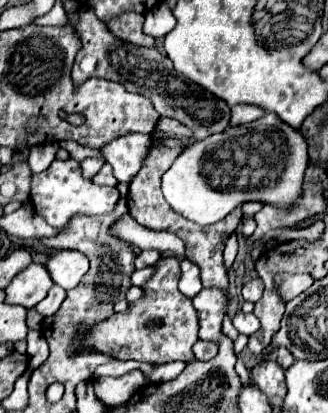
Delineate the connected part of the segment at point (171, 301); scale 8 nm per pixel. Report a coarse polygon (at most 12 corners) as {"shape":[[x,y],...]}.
{"shape":[[162,257],[144,297],[92,327],[68,355],[194,361],[198,319]]}

